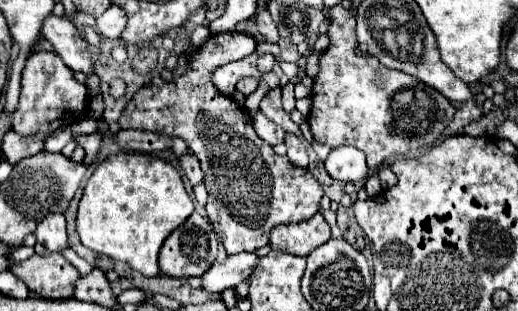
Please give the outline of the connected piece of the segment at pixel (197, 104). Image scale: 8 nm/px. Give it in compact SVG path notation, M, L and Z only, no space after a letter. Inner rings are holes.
M221 32L221 34L211 34L211 38L199 46L191 54L191 62L187 72L171 82L165 82L163 78L153 78L147 86L143 86L123 108L119 126L121 128L137 128L137 130L151 130L151 132L161 132L169 136L179 136L187 142L189 152L193 152L201 168L205 172L205 188L209 192L207 200L207 216L213 220L215 232L221 236L221 242L227 250L227 254L237 254L237 252L255 252L257 248L269 244L269 234L275 226L279 224L291 224L291 222L303 222L311 218L313 214L319 212L319 200L323 198L323 190L319 182L309 174L309 170L303 170L287 160L287 156L279 156L273 152L273 148L257 136L253 130L253 120L249 112L239 106L231 96L219 94L211 74L227 64L235 62L253 54L255 52L255 38L249 34L241 32ZM167 90L175 90L171 98L167 100Z

